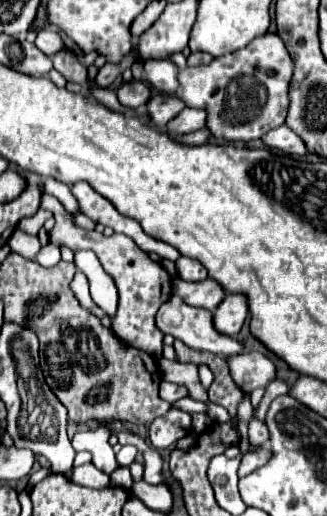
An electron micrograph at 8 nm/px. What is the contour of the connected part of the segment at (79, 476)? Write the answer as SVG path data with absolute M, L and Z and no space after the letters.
M85 463L81 467L73 467L73 475L71 475L73 483L85 485L85 487L93 487L93 489L101 489L109 485L109 475L101 473L93 463Z

